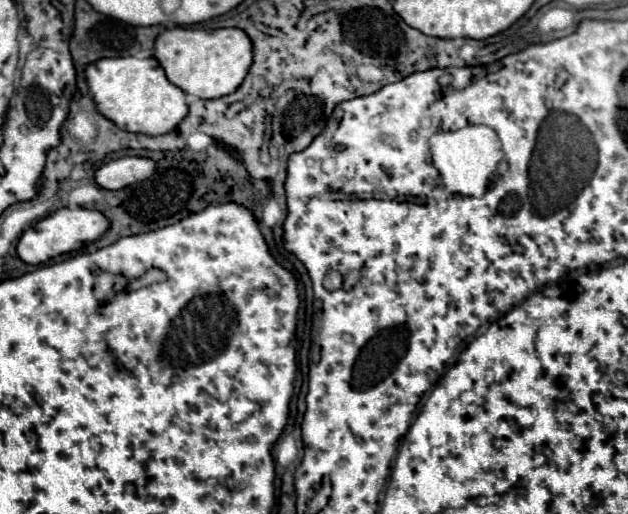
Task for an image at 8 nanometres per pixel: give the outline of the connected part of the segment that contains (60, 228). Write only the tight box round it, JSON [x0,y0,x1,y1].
[17,207,109,265]

